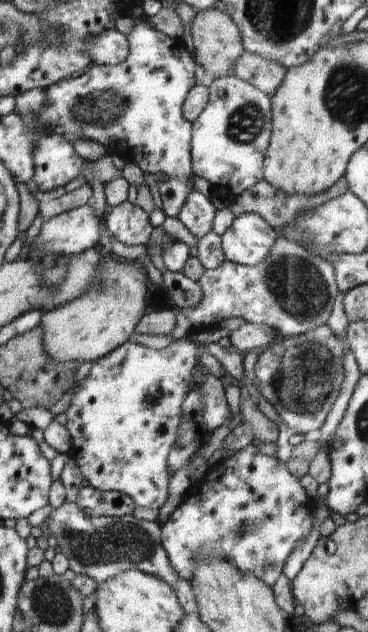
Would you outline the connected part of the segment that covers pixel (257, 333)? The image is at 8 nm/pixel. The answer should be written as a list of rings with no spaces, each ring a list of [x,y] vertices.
[[[244,322],[236,331],[231,331],[229,339],[241,355],[256,349],[257,351],[269,347],[277,338],[277,334],[268,326]]]

